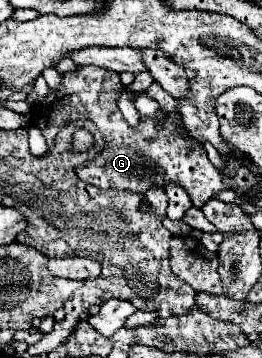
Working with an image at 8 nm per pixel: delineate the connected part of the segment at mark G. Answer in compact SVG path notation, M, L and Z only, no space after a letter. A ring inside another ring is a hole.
M83 65L71 73L65 73L59 89L51 91L53 103L45 123L59 125L85 117L95 121L99 131L105 135L107 147L89 165L77 169L79 179L99 189L119 189L141 195L145 195L153 187L165 189L167 185L175 183L187 191L195 207L201 207L217 191L223 191L221 173L207 159L203 145L189 135L181 115L157 111L153 117L141 117L139 125L131 127L117 107L121 89L123 83L119 79L119 73L111 73L109 69L99 69L93 65ZM159 113L163 113L161 123Z

